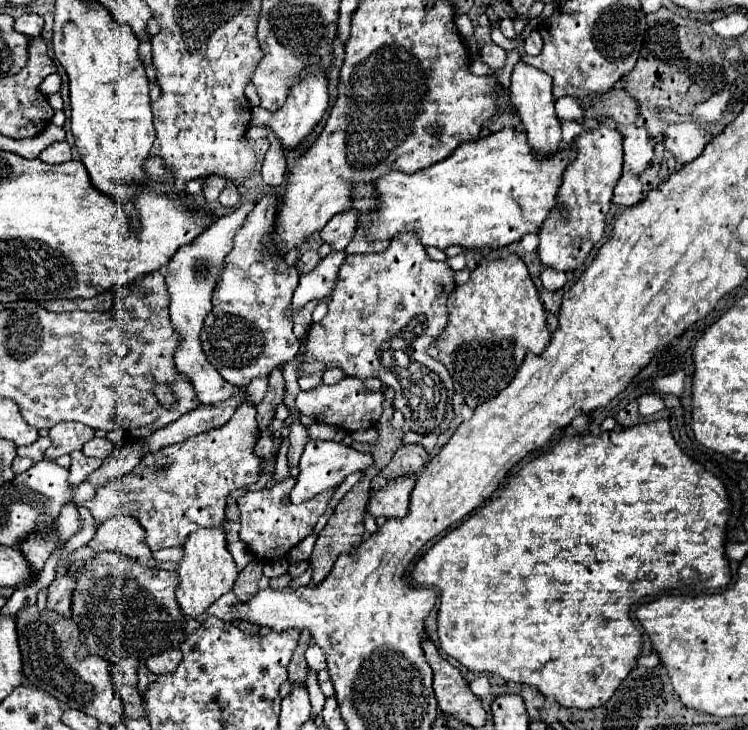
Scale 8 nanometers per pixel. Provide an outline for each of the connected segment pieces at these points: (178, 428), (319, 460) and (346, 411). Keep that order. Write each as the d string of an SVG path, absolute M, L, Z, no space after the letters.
M230 399L230 403L218 403L218 407L200 405L198 409L190 411L190 413L182 415L180 419L176 419L174 423L170 423L170 427L154 431L154 435L150 435L146 439L144 451L154 453L166 445L174 445L174 443L180 443L198 433L222 427L234 415L236 407L238 407L238 403L234 403L234 399Z
M308 441L304 447L304 453L300 457L300 477L294 485L294 489L290 491L290 501L292 503L302 503L312 499L314 495L320 495L322 491L328 489L336 489L350 473L354 471L364 471L366 467L370 467L372 455L368 453L360 453L352 447L346 447L342 443L334 443L334 441Z
M344 377L336 385L320 383L312 391L300 391L294 401L294 409L302 415L312 415L320 423L328 423L352 433L358 429L370 429L378 423L382 415L382 401L384 401L384 393L368 391L364 383L356 377Z

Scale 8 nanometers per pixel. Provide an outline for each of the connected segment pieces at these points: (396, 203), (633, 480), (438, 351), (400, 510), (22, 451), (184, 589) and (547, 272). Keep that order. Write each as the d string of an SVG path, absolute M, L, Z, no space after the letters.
M510 127L492 133L484 139L476 139L474 143L462 143L454 155L448 159L430 165L418 173L402 173L390 171L386 177L378 179L380 191L380 209L372 213L372 223L368 225L368 233L372 239L392 239L402 231L414 231L422 245L446 249L450 245L460 245L464 249L498 249L506 247L514 241L520 241L526 233L538 233L544 219L550 215L554 207L562 209L558 201L558 187L562 173L574 161L576 147L570 143L554 159L538 159L534 151L530 151L526 133L518 133Z
M666 419L634 425L618 433L608 431L598 437L594 435L564 437L554 445L554 449L524 465L520 473L508 481L506 489L498 497L488 499L460 527L452 529L446 537L442 537L436 545L432 545L428 553L414 565L412 579L418 585L436 587L442 591L442 607L438 613L438 637L440 637L440 647L448 657L454 657L460 665L464 665L474 673L484 673L484 671L496 673L506 681L532 685L542 695L554 695L562 707L594 709L594 707L602 707L602 703L606 703L614 695L622 679L626 679L636 665L636 657L642 649L642 633L636 627L632 627L630 607L634 603L640 603L640 599L658 595L662 591L674 591L680 587L682 579L694 583L696 591L718 589L730 583L732 573L724 553L730 507L732 505L724 483L716 475L708 473L704 465L690 459L676 445L670 433L670 423Z
M510 255L508 259L498 261L480 261L472 271L470 279L464 285L458 285L448 297L448 313L450 321L446 329L440 333L438 341L428 349L430 355L440 361L452 375L454 391L464 397L464 403L470 409L486 403L494 395L498 395L516 375L528 351L542 353L550 341L550 333L546 329L546 311L540 301L538 289L530 279L530 273L524 261L518 255Z
M398 477L394 481L388 481L388 485L384 489L380 489L378 493L374 493L370 497L368 503L368 513L372 517L406 517L408 513L408 501L410 501L410 493L414 489L414 479L412 477Z
M38 437L32 445L18 447L18 455L20 457L30 457L32 461L42 461L44 459L44 451L48 447L50 447L50 437Z
M220 527L200 529L184 545L184 559L178 569L180 585L176 589L176 599L180 609L186 617L200 617L206 613L206 609L224 593L228 593L236 579L238 579L238 567L226 549L226 537Z
M546 267L540 273L540 281L542 281L546 291L558 291L566 285L566 273L560 273L560 271L554 271L554 269Z

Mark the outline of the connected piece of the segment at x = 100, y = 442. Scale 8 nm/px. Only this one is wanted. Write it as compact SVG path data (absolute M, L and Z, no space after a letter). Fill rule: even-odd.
M94 437L90 439L84 447L82 453L88 457L100 457L100 459L108 459L112 453L112 443L106 437Z

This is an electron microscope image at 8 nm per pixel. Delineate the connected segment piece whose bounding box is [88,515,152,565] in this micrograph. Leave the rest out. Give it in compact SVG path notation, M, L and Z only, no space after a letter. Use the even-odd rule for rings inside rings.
M114 517L102 523L88 543L96 553L100 551L120 551L132 559L138 559L142 565L152 561L152 551L146 547L144 529L134 517Z

